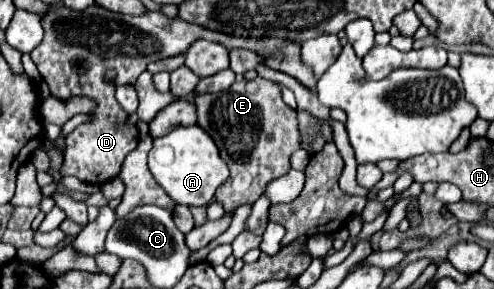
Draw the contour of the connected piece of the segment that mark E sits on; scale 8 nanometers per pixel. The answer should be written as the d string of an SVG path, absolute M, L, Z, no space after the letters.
M255 77L253 81L237 81L223 93L199 95L195 99L195 109L197 109L197 125L203 131L207 131L209 137L215 141L221 159L229 165L231 171L229 179L215 193L215 199L225 207L225 211L235 211L239 205L255 203L273 179L285 175L291 169L289 157L293 155L293 151L299 149L301 133L299 133L297 113L283 101L277 83L271 83L261 77Z

